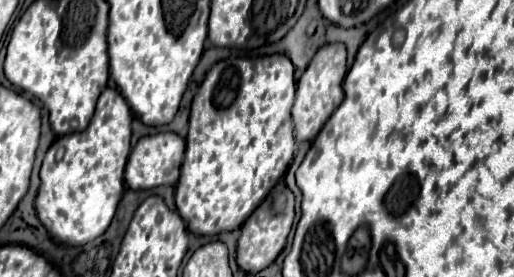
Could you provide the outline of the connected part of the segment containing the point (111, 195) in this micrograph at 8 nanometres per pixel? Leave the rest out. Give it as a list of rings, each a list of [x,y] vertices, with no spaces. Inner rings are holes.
[[[107,88],[99,96],[89,128],[57,138],[47,150],[35,210],[55,240],[67,246],[83,246],[109,228],[125,192],[123,172],[131,152],[131,120],[131,108],[123,96],[115,88]]]

